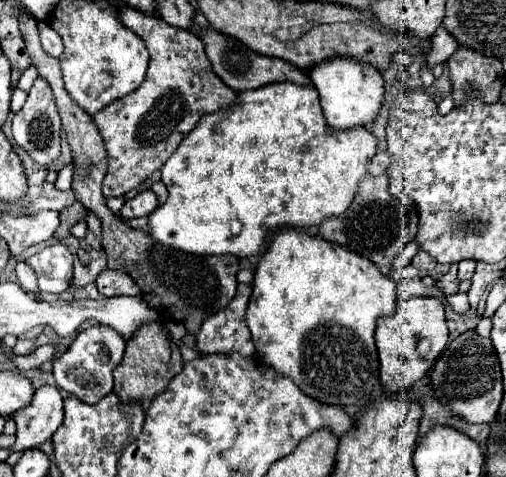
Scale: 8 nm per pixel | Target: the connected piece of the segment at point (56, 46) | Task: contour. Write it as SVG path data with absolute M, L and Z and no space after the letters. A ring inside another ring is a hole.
M41 22L39 24L39 36L41 36L41 44L43 44L47 54L61 56L61 52L63 52L63 40L61 40L61 36L53 28L49 28L45 22Z

